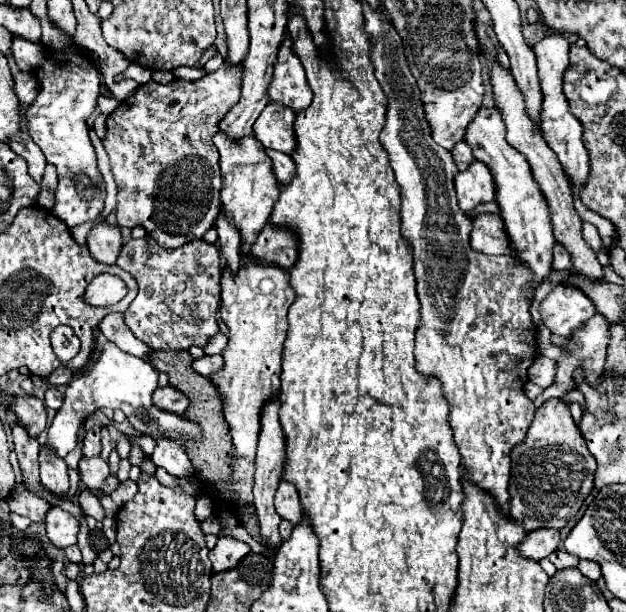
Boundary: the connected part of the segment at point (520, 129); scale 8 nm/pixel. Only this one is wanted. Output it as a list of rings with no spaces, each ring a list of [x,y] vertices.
[[[493,62],[491,64],[491,84],[493,84],[493,92],[495,92],[495,100],[497,100],[497,106],[501,108],[501,116],[503,116],[503,122],[507,126],[507,140],[509,144],[519,150],[527,162],[531,164],[531,170],[533,170],[533,178],[535,182],[541,186],[543,190],[543,196],[545,200],[549,202],[549,208],[551,208],[551,220],[553,220],[553,232],[555,232],[555,240],[559,244],[563,244],[569,254],[571,254],[571,260],[573,260],[573,274],[581,274],[589,280],[603,280],[603,268],[595,256],[595,252],[591,250],[591,246],[583,240],[581,236],[581,218],[577,214],[577,210],[573,208],[573,198],[571,198],[571,190],[569,190],[569,184],[567,184],[567,178],[563,174],[563,168],[557,160],[557,156],[549,150],[549,146],[545,144],[543,136],[541,136],[541,130],[529,120],[529,116],[525,114],[525,102],[523,102],[523,94],[519,92],[511,72],[507,72],[501,64]]]

